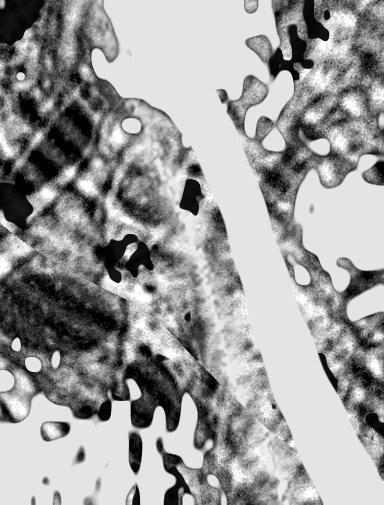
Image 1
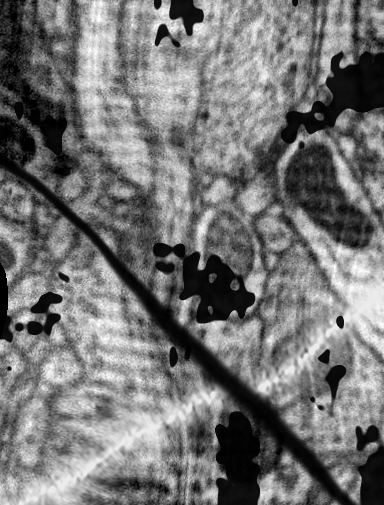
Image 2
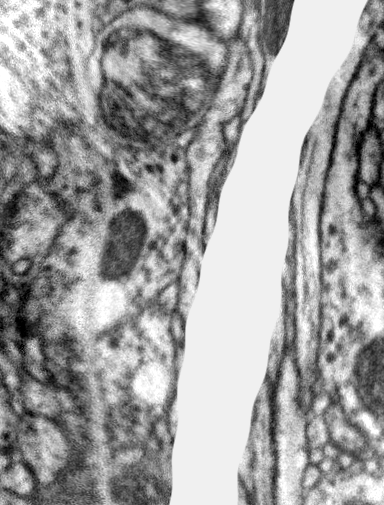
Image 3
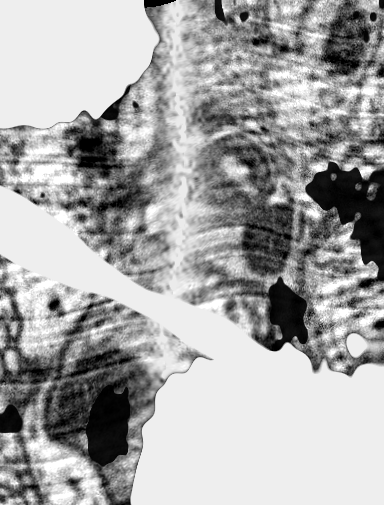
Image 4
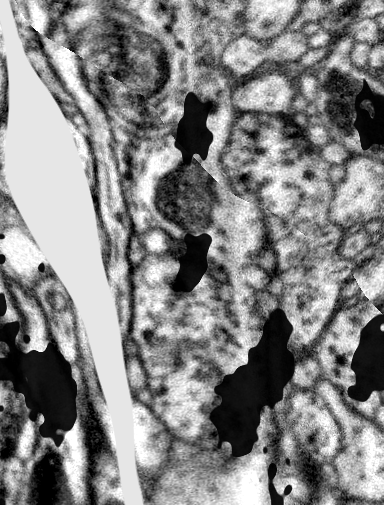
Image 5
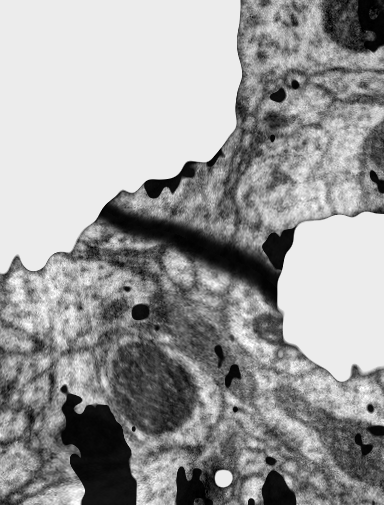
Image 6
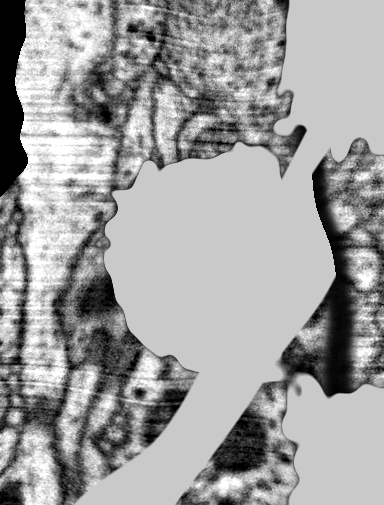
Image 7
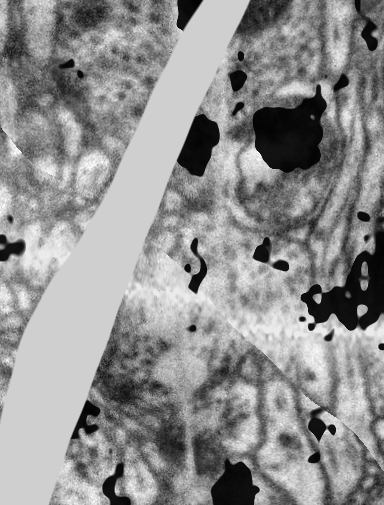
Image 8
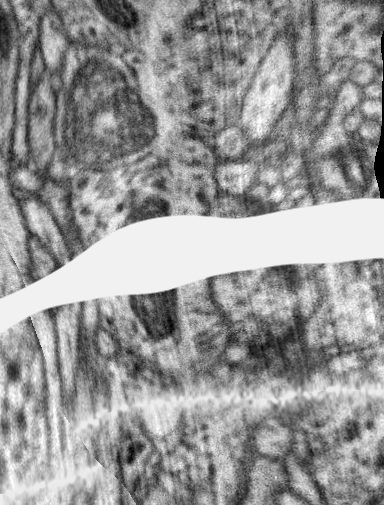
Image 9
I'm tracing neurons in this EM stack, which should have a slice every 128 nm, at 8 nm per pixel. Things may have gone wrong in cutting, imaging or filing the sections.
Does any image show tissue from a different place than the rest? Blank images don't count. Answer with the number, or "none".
6

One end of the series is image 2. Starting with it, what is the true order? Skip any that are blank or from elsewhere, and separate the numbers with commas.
2, 1, 4, 7, 5, 9, 3, 8

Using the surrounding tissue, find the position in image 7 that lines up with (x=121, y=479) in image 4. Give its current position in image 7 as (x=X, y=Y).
(x=76, y=381)

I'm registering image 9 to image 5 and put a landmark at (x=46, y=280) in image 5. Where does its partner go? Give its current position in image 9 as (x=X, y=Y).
(x=60, y=326)

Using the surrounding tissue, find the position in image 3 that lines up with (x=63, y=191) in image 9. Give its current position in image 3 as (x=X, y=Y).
(x=205, y=147)

